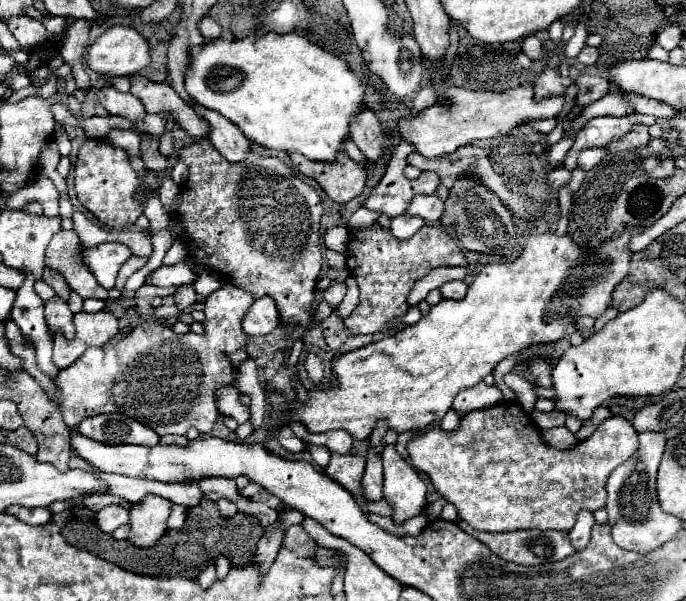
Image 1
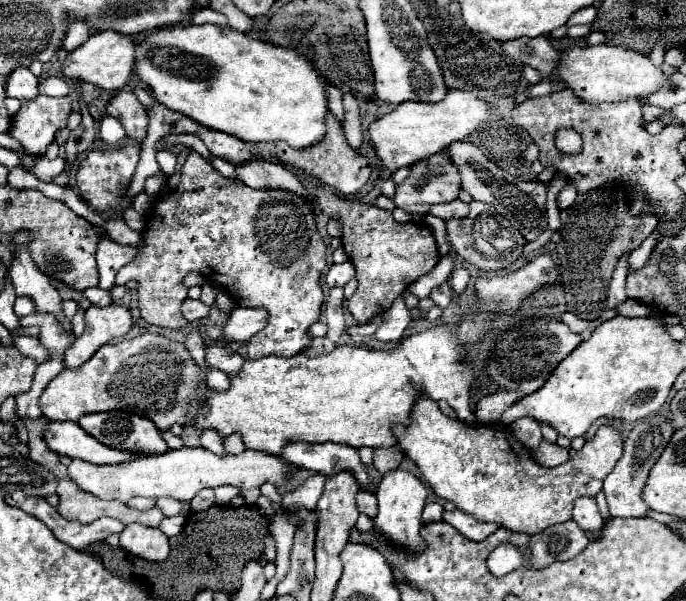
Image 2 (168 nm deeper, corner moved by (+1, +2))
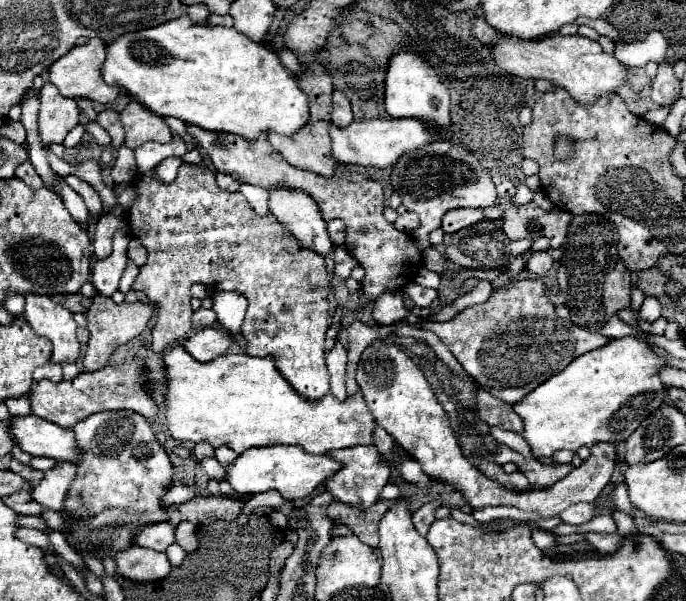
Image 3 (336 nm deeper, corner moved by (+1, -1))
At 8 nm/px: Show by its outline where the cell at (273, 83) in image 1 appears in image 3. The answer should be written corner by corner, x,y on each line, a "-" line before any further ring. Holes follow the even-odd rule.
186,16
170,20
162,26
118,36
106,46
102,78
110,86
118,86
126,94
130,94
146,110
158,116
174,116
204,130
230,132
248,140
256,140
262,132
270,130
292,136
308,122
308,98
298,88
298,78
280,64
278,56
270,48
250,40
236,28
194,24

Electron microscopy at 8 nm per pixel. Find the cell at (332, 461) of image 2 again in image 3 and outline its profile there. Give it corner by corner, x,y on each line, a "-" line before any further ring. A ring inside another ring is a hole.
370,444
370,446
352,446
352,448
344,448
344,450
332,450
332,452
328,452
328,456
332,456
334,460
344,464
342,470
338,470
330,478
330,482
326,482
328,492
332,492
332,496
336,500
340,500
352,508
358,508
358,510
370,508
380,498
380,492
392,474
388,470
388,466
382,462
376,446

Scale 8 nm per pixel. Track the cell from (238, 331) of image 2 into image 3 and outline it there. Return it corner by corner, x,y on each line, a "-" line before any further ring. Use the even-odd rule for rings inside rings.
202,328
182,342
186,352
200,362
210,362
212,358
226,354
230,344
232,344
230,336
214,328

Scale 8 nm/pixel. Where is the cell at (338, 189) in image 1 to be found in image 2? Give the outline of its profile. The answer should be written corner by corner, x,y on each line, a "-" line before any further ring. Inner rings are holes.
328,113
328,117
326,117
326,127
328,127
326,139
316,143
316,145
312,145
312,147
306,147
306,149
292,149
286,143
276,143
276,157
284,165
292,165
292,167
304,171
312,179
320,181
322,185
326,185
326,187
342,193
342,195
356,193
366,185
366,181
370,177
370,171
372,171
370,161
346,143
346,137
344,137
336,117
332,113

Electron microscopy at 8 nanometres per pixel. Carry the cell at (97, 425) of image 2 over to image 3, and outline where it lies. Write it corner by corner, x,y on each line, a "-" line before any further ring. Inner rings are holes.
98,412
86,418
86,422
78,422
78,426
72,430
78,442
78,450
82,450
82,458
74,462
76,478
72,480
64,498
62,516
66,520
66,530
72,534
72,546
78,550
84,550
100,560
116,558
120,550
134,544
134,536
142,526
168,520
166,504
162,498
164,492
172,486
174,466
156,440
150,422
136,412

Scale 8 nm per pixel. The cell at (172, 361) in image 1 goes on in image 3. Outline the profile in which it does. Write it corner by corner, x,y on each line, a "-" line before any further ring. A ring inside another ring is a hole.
138,360
128,362
126,366
112,368
104,366
94,372
80,372
72,382
48,382
40,380
30,390
30,408
34,416
40,416
48,422
58,424
60,428
70,430
76,422
88,418
90,414
104,412
104,410
132,410
142,414
148,420
154,420
158,414
156,404
150,400
150,394
144,390
144,372

